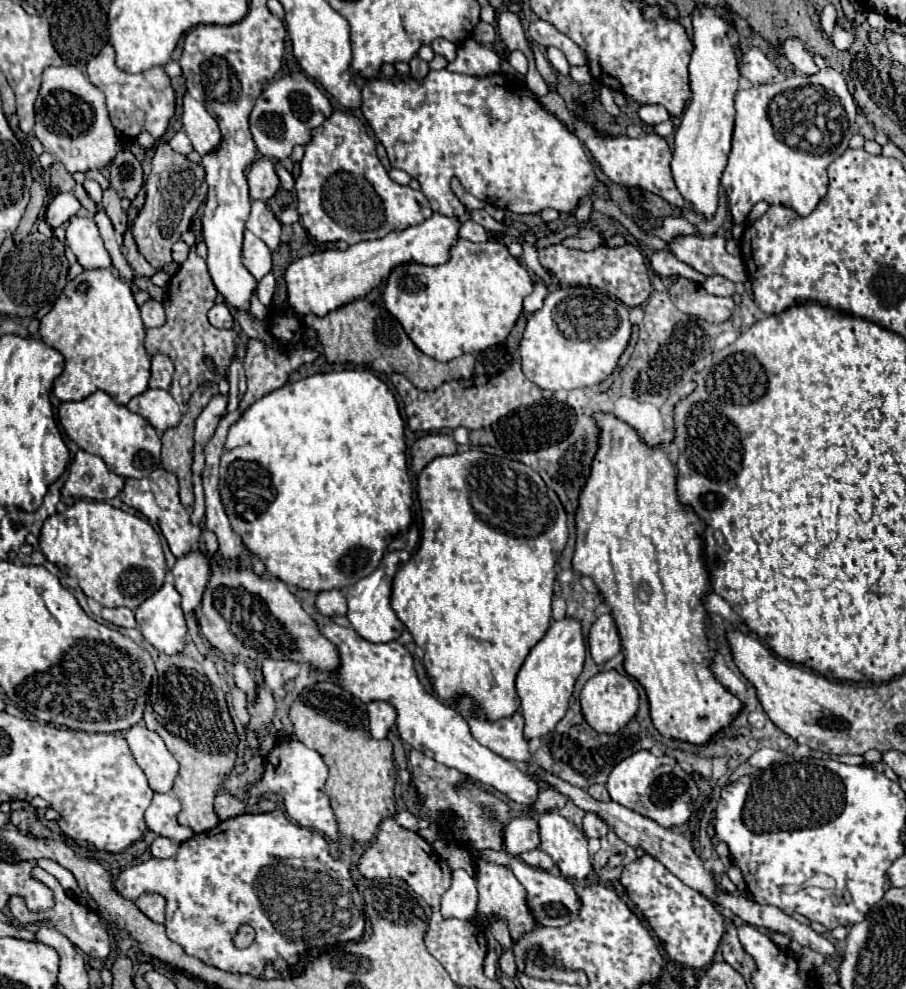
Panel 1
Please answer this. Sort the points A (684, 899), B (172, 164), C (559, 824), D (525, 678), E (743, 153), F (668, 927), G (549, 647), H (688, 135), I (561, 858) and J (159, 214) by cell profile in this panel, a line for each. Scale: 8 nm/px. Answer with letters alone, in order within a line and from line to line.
A F
B J
C I
D G
E
H

